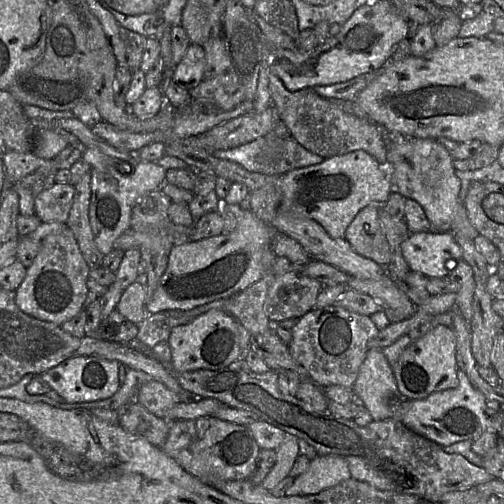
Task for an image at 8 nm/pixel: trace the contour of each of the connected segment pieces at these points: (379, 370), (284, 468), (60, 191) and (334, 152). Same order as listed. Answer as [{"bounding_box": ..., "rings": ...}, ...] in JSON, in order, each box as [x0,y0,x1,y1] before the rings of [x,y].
[{"bounding_box":[352,348,399,421],"rings":[[[371,348],[368,350],[352,389],[355,395],[363,400],[366,410],[374,421],[393,418],[392,399],[399,394],[393,368],[384,355],[383,349]]]},{"bounding_box":[261,434,300,491],"rings":[[[285,434],[283,443],[275,450],[275,464],[261,482],[261,487],[270,491],[285,477],[289,476],[290,470],[300,455],[298,440],[299,438],[294,435]]]},{"bounding_box":[35,182,75,223],"rings":[[[55,182],[35,198],[35,215],[42,223],[66,223],[73,204],[74,192],[75,186],[72,184]]]},{"bounding_box":[269,63,387,165],"rings":[[[275,63],[269,67],[269,89],[273,106],[285,123],[291,136],[312,153],[331,158],[349,152],[364,150],[381,164],[387,165],[387,133],[368,119],[346,113],[333,100],[322,97],[314,88],[290,91],[275,72]]]}]

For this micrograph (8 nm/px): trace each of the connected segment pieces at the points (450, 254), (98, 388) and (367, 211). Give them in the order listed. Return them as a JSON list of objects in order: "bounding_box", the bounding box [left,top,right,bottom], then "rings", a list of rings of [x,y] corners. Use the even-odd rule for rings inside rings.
[{"bounding_box":[402,231,462,279],"rings":[[[448,231],[410,233],[402,243],[402,253],[411,272],[421,273],[429,279],[447,277],[454,264],[462,259],[461,248]]]},{"bounding_box":[40,356,120,403],"rings":[[[75,356],[43,372],[40,376],[66,403],[92,402],[114,395],[120,387],[119,365],[116,360],[98,356]]]},{"bounding_box":[345,204,391,268],"rings":[[[370,204],[363,208],[348,226],[345,239],[360,255],[386,268],[391,253],[380,222],[381,211],[382,204]]]}]

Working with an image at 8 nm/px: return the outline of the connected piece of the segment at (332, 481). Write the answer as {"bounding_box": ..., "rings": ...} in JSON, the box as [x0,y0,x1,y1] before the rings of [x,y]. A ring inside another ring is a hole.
{"bounding_box":[285,455,351,497],"rings":[[[339,455],[317,456],[308,469],[295,478],[285,497],[318,494],[351,478],[347,461]]]}

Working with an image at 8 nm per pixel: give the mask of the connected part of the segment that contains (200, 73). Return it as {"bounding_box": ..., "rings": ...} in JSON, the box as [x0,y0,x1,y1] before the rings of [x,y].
{"bounding_box":[172,44,206,90],"rings":[[[191,44],[178,65],[172,79],[181,87],[191,90],[205,79],[206,54],[203,46]]]}

